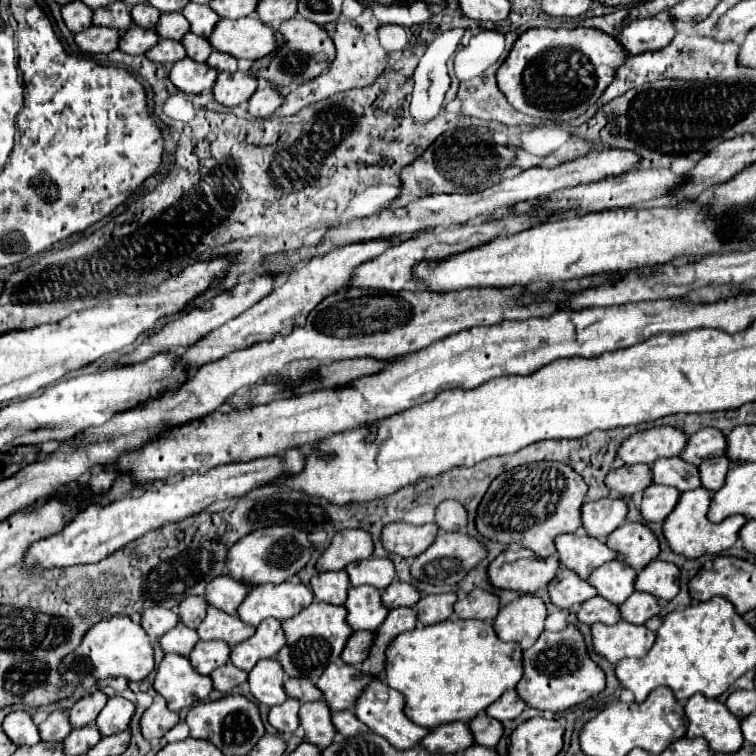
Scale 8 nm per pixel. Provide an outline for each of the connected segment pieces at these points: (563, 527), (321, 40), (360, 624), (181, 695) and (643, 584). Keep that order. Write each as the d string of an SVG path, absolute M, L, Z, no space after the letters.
M532 462L512 468L494 478L482 498L476 516L478 532L492 542L518 542L540 558L556 556L554 538L558 534L576 532L582 526L580 508L586 492L588 484L584 478L562 462Z
M296 16L296 18L282 22L280 34L284 36L284 46L280 46L276 52L256 60L250 68L250 72L254 76L258 76L258 80L266 80L272 86L288 86L292 82L302 84L304 80L318 76L324 68L328 68L328 64L332 64L334 44L332 44L332 38L328 36L328 32L322 26L312 24L310 20Z
M352 586L344 606L348 608L348 624L354 630L378 630L390 612L380 598L380 590L372 586Z
M166 654L154 678L154 690L162 694L168 708L180 712L186 706L202 702L212 692L212 678L192 668L182 654Z
M652 560L636 578L636 590L650 592L660 600L672 600L678 594L680 568L672 562Z

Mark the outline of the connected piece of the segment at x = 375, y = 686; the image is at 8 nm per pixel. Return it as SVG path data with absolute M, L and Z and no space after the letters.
M376 678L370 682L370 686L362 692L360 700L354 706L354 714L376 734L384 736L394 748L398 750L408 750L414 748L416 744L420 744L420 740L424 736L430 734L428 728L420 728L418 724L414 724L412 720L408 720L408 716L404 714L404 696L400 692L396 692L394 688L388 688L386 680Z

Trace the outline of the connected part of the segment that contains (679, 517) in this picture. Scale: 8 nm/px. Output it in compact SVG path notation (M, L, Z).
M696 488L692 492L684 492L680 496L680 502L672 510L672 514L664 520L664 536L676 554L682 554L686 558L700 558L704 554L720 554L720 552L732 548L740 540L740 528L748 522L748 518L746 516L728 516L720 524L714 524L708 520L710 502L712 502L712 492L708 492L706 488Z

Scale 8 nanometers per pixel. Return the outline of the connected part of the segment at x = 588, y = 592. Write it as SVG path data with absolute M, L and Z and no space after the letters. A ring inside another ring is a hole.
M562 568L548 584L548 594L552 604L556 604L558 608L570 608L572 604L582 604L588 598L594 598L598 592L576 572L572 572L570 568Z

